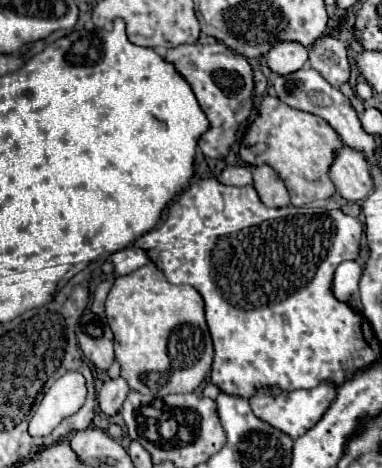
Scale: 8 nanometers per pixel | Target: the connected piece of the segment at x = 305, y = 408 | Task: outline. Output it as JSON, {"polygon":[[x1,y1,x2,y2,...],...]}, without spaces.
{"polygon":[[320,384,314,390,294,390,294,392,282,392,278,396,270,396,268,390,258,390,256,396,250,398,250,406,252,406,252,412,260,420,268,422,276,430,280,430,296,440,300,434,310,430,322,418,322,414,326,412,326,408,330,406,330,402,334,398,336,398,336,388,330,384]]}

